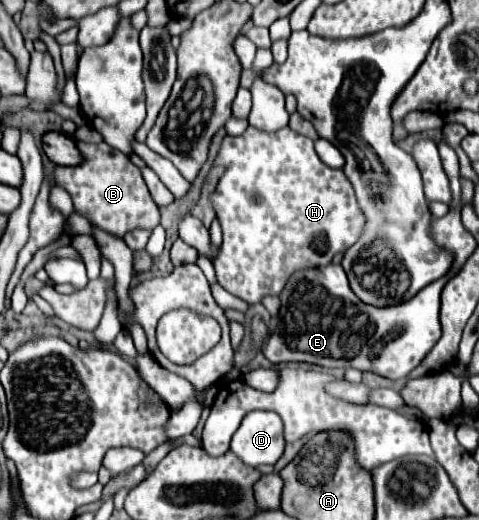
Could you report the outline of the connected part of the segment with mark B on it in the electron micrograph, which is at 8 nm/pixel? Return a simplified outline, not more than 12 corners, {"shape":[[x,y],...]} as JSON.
{"shape":[[107,143],[55,167],[75,213],[119,239],[155,229],[139,167]]}

